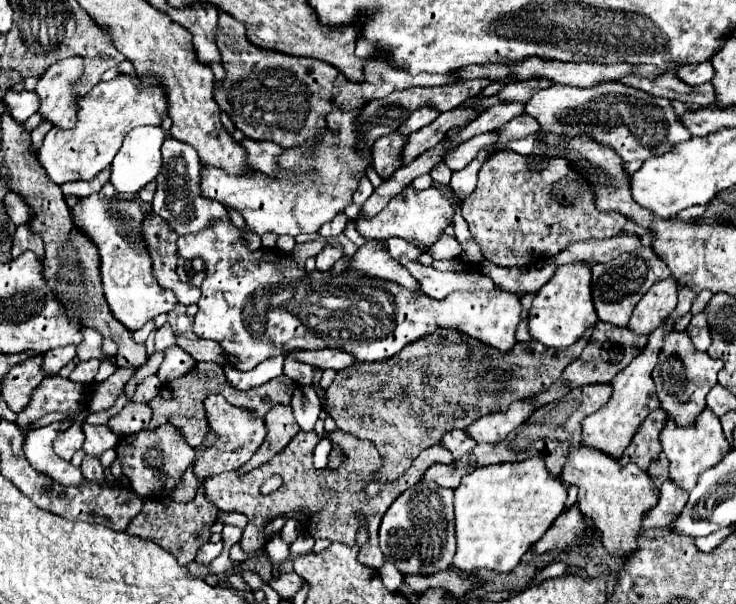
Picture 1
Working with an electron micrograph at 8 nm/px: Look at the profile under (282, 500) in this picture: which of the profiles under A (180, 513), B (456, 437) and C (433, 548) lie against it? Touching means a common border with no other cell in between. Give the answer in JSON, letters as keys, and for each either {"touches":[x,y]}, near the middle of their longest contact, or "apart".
{"A":{"touches":[207,497]},"B":{"touches":[448,449]},"C":{"touches":[385,513]}}

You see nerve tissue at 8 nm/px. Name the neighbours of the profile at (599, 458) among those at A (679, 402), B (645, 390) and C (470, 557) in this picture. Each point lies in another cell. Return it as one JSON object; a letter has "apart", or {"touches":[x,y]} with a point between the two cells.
{"A":"apart","B":{"touches":[600,450]},"C":{"touches":[562,481]}}

